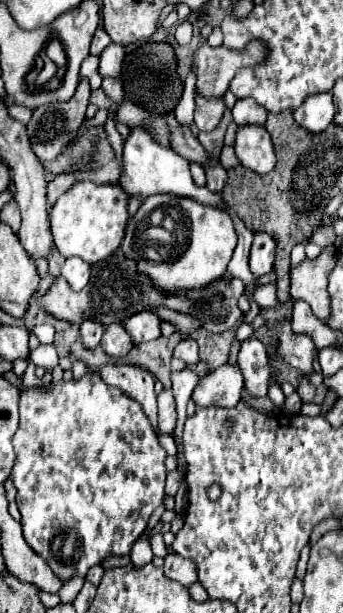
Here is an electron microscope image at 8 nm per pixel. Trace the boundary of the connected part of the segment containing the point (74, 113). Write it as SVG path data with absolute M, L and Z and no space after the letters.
M80 79L78 89L76 89L76 93L74 93L74 97L70 101L66 101L66 103L50 103L50 105L34 109L32 119L28 121L26 129L28 129L32 151L36 153L36 157L40 161L52 161L72 141L72 137L76 135L76 131L80 129L80 125L82 125L82 121L86 117L88 97L90 97L90 83L88 83L88 79Z

